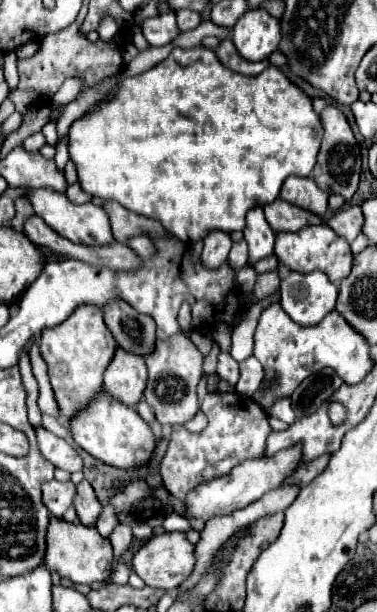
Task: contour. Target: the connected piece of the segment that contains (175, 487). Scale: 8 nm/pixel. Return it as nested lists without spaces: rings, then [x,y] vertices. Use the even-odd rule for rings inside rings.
[[[234,391],[206,395],[200,409],[208,417],[208,427],[202,433],[172,429],[168,451],[160,465],[164,487],[180,501],[188,497],[192,487],[232,471],[232,467],[246,459],[260,457],[266,449],[266,437],[272,431],[264,419],[264,411],[252,401],[252,397],[244,397]]]

